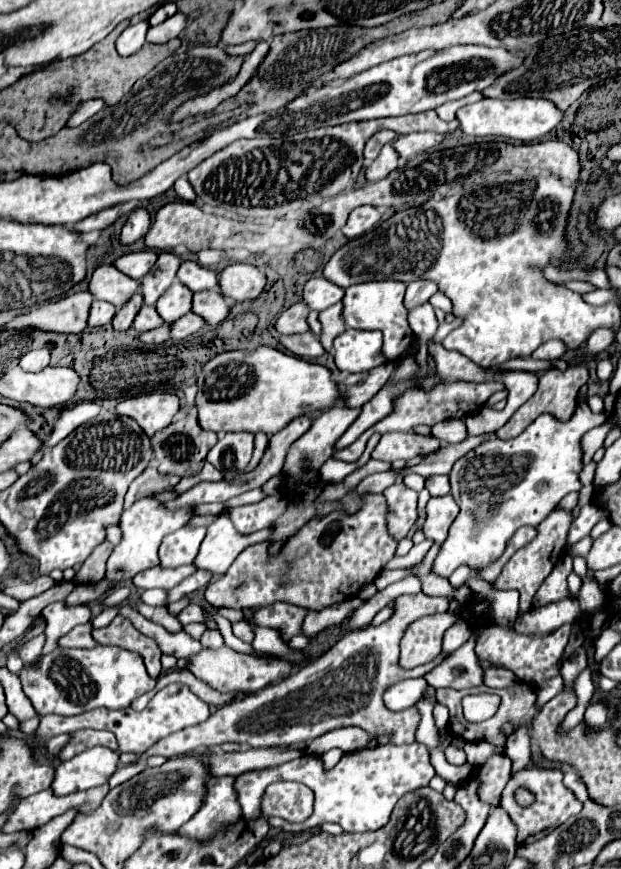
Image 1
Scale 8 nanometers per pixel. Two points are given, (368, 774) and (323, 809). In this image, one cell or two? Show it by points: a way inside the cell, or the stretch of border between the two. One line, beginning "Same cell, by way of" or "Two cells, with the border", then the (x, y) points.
Same cell, by way of (365, 771)

